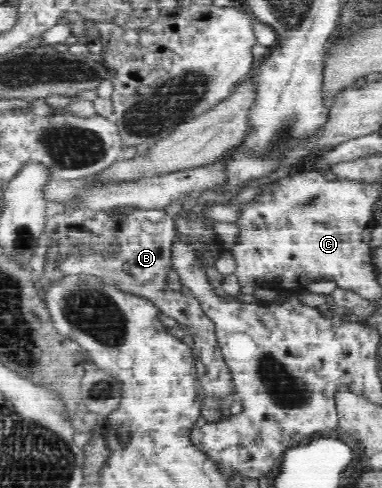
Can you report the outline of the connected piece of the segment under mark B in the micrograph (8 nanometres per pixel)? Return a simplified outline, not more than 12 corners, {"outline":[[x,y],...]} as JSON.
{"outline":[[121,214],[117,256],[77,249],[64,276],[91,274],[147,299],[191,334],[207,397],[233,386],[214,322],[166,285],[175,217]]}

